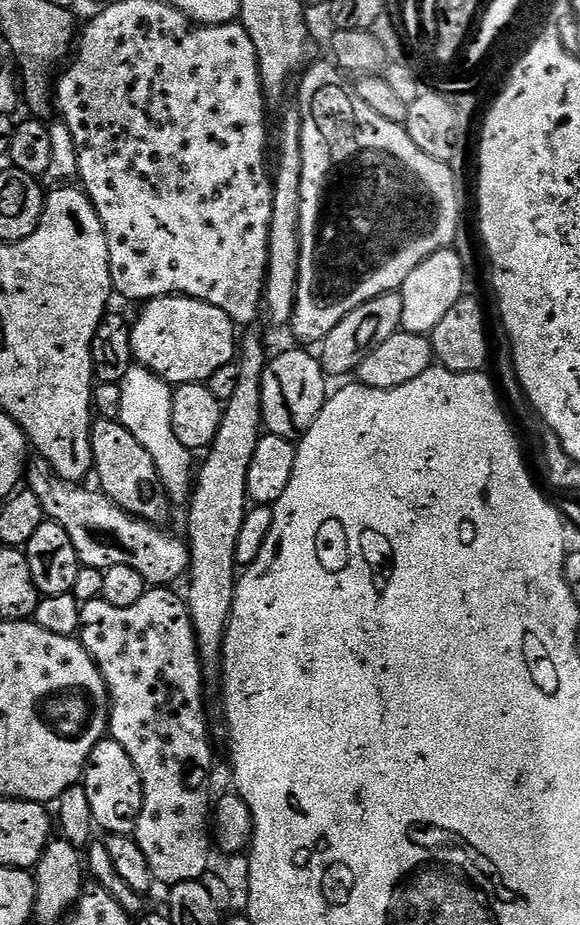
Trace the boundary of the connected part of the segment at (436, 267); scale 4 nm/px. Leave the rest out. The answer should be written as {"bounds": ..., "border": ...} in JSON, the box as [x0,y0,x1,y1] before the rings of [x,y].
{"bounds":[399,246,465,336],"border":[[[449,246],[430,254],[418,266],[414,266],[414,271],[410,273],[410,278],[399,288],[402,298],[402,322],[403,331],[419,336],[428,336],[446,318],[447,312],[452,309],[454,302],[458,302],[460,297],[465,295],[464,288],[464,260],[456,253],[455,247]]]}

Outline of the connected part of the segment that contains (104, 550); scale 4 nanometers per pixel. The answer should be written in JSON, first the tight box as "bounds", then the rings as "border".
{"bounds":[26,456,192,586],"border":[[[36,456],[35,458],[29,459],[28,466],[26,469],[26,488],[27,491],[33,492],[34,494],[38,494],[38,502],[42,502],[42,510],[44,511],[45,517],[47,519],[54,521],[58,526],[62,526],[62,530],[66,530],[66,534],[70,534],[70,542],[74,542],[74,550],[78,554],[78,558],[80,559],[81,565],[85,568],[99,568],[101,570],[105,568],[113,568],[114,566],[130,566],[130,570],[138,570],[138,574],[142,574],[142,578],[144,579],[145,585],[148,586],[172,586],[175,585],[175,580],[183,581],[185,579],[186,573],[189,571],[191,562],[192,562],[192,554],[191,551],[185,543],[183,539],[180,540],[176,536],[171,536],[170,533],[164,532],[163,527],[150,524],[146,520],[139,520],[136,516],[130,515],[126,510],[122,510],[122,506],[118,506],[113,502],[113,500],[108,497],[102,491],[93,490],[91,492],[90,489],[84,488],[88,486],[81,486],[80,484],[69,484],[67,480],[63,480],[55,470],[50,466],[50,462],[46,462],[46,458],[42,458],[41,456]]]}

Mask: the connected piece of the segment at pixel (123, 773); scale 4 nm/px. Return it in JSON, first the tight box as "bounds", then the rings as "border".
{"bounds":[82,738,144,836],"border":[[[105,738],[94,746],[88,765],[84,768],[82,785],[97,829],[105,828],[105,833],[114,836],[132,836],[135,833],[144,805],[144,787],[130,754],[122,750],[118,741]]]}

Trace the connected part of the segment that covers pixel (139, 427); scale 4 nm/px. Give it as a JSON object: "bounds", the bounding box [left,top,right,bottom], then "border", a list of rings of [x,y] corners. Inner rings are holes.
{"bounds":[120,366,194,505],"border":[[[133,366],[126,374],[122,390],[122,406],[120,407],[120,423],[154,458],[154,466],[158,470],[158,478],[166,490],[169,501],[173,505],[187,505],[190,500],[190,489],[194,484],[194,464],[192,468],[193,449],[182,446],[178,438],[174,438],[172,425],[172,394],[173,385],[168,384],[162,377],[156,376],[149,368]]]}

